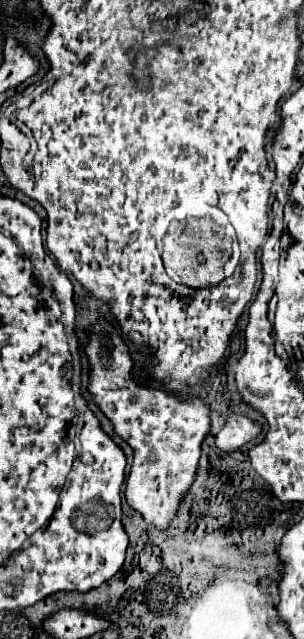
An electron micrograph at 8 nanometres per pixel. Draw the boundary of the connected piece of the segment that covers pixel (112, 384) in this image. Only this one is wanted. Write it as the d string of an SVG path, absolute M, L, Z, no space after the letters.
M105 321L93 325L85 353L91 365L91 383L87 389L99 409L111 419L115 433L135 449L135 461L125 487L127 503L135 511L141 511L147 523L165 529L195 479L201 443L209 433L209 407L195 397L179 397L137 383L131 375L133 361L125 343Z

